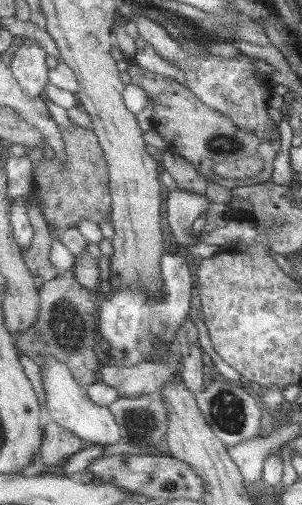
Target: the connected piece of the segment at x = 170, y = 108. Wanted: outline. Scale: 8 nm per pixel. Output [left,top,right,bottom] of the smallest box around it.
[128,60,278,190]

